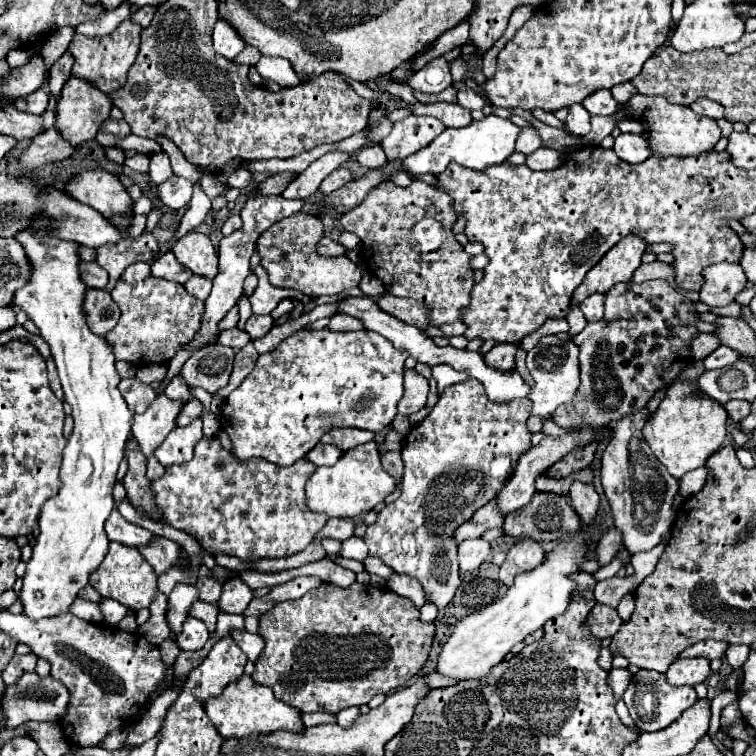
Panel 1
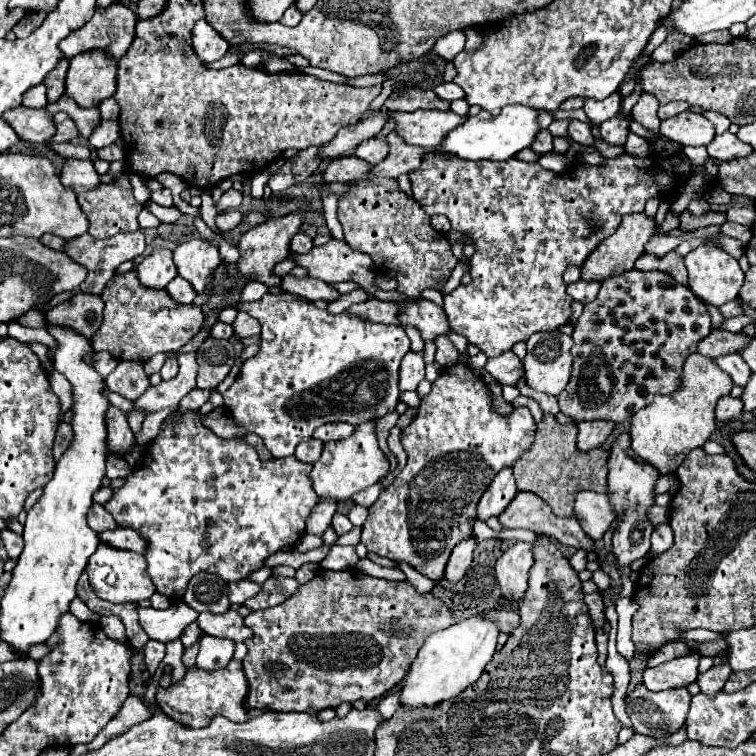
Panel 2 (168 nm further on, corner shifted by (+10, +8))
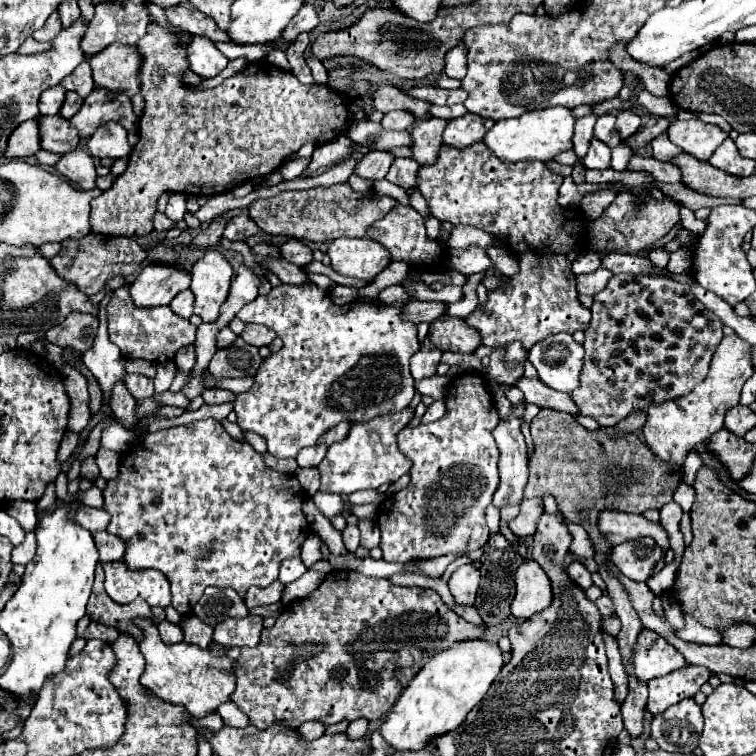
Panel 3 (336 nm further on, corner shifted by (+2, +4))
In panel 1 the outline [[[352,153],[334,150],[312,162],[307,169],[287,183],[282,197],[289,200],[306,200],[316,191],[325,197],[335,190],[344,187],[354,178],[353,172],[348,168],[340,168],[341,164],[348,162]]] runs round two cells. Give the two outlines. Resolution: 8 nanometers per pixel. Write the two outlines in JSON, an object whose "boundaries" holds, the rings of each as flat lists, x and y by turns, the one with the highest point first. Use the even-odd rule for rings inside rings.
{"boundaries":[[[340,150,324,154,324,156,312,162,304,172,287,183,287,187,281,194,282,197,302,201,310,198,312,194,319,191,322,181,327,179,327,176,337,170,341,164,348,162,350,158,352,158,352,153,341,152]],[[338,167,337,170,334,170,332,174,327,176,327,179,322,181,319,187,319,192,326,197,328,194,335,192,335,190,344,187,345,184,352,181,354,176,353,172,348,170,348,168]]]}

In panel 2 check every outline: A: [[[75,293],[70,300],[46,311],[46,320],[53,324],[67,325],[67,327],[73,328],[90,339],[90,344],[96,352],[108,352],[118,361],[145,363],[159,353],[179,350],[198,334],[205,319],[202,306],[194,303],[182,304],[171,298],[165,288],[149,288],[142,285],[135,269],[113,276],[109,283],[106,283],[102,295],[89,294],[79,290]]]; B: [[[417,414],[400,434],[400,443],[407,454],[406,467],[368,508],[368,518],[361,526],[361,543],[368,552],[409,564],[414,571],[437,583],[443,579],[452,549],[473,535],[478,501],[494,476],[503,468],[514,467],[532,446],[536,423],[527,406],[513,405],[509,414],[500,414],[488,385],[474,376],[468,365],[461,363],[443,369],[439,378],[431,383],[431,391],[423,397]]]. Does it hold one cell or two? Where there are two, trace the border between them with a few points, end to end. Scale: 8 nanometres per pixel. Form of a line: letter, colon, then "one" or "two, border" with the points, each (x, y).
A: two, border (101, 295), (103, 302), (102, 320), (95, 332), (88, 338)
B: one

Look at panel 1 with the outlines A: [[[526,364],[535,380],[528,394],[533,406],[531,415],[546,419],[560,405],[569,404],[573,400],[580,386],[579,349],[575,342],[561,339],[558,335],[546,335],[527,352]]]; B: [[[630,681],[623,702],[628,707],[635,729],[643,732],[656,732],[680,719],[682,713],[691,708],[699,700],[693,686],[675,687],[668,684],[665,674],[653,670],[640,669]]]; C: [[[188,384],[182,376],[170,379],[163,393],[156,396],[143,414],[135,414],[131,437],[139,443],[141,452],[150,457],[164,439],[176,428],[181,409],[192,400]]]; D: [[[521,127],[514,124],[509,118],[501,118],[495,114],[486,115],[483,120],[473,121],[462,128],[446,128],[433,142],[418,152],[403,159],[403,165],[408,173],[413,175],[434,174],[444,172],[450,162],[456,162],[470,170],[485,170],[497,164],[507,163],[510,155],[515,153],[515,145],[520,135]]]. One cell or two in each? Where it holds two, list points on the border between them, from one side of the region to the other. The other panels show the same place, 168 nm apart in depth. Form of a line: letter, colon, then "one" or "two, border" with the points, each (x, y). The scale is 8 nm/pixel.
A: one
B: one
C: two, border (163, 393), (169, 398), (186, 401)
D: one

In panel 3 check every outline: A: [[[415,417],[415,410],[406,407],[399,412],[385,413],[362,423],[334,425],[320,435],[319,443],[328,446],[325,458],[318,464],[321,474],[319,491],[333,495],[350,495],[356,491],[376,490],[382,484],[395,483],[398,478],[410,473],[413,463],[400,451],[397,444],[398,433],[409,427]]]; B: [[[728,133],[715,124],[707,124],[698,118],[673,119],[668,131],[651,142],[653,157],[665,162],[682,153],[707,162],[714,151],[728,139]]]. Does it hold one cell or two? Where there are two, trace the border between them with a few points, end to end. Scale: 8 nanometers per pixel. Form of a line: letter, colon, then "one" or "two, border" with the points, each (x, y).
A: two, border (350, 423), (347, 434), (342, 439), (334, 441), (328, 446)
B: two, border (667, 131), (667, 136), (683, 152)

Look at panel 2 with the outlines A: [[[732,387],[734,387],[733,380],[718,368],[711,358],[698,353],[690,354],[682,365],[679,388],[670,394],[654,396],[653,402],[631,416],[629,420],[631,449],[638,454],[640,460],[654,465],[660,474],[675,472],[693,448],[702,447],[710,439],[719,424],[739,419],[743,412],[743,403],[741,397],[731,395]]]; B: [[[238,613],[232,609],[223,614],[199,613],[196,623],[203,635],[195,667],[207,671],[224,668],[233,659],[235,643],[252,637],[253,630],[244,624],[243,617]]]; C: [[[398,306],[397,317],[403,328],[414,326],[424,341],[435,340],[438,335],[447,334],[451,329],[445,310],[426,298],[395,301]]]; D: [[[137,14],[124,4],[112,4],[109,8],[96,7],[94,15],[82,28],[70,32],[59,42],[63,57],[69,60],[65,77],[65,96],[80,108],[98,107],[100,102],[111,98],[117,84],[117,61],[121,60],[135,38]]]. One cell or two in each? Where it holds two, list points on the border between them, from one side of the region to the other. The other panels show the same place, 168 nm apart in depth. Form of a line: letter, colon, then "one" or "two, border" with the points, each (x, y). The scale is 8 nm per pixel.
A: two, border (730, 394), (722, 395), (715, 403), (714, 414), (718, 424)
B: two, border (203, 635), (208, 633), (218, 637), (228, 637), (234, 643)
C: one
D: two, border (69, 60), (82, 52), (100, 50), (115, 62)

